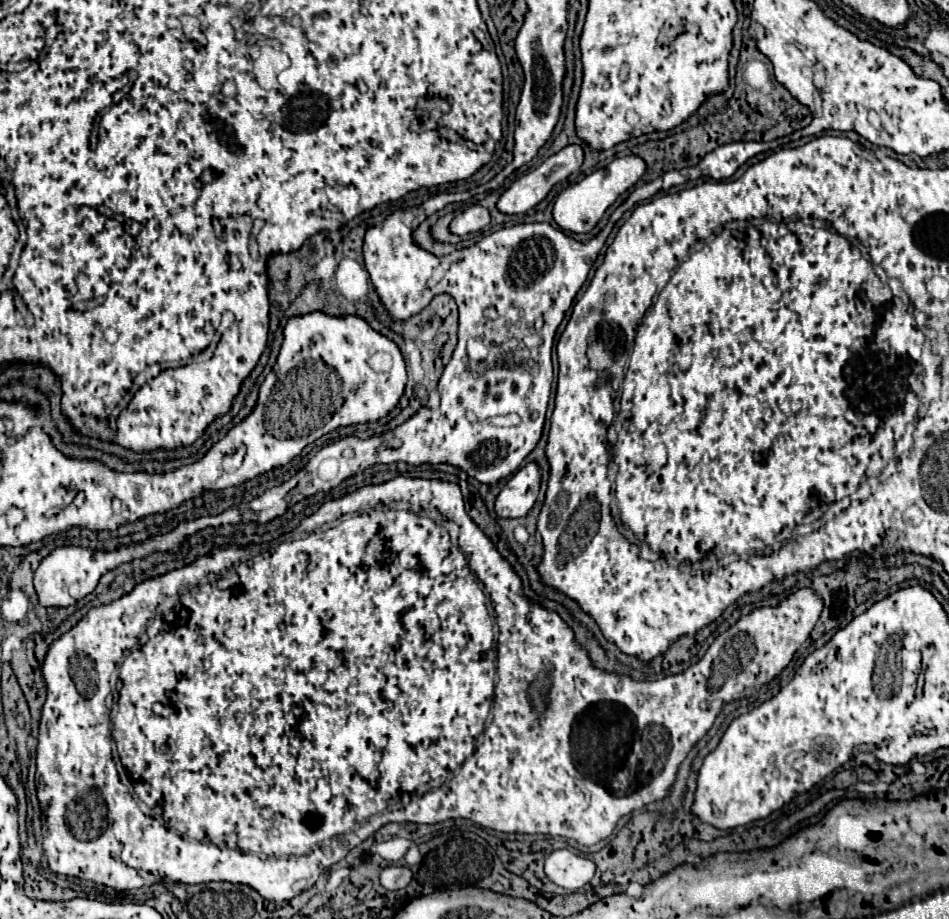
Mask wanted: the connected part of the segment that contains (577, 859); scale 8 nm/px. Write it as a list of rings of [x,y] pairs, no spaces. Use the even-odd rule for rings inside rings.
[[[554,850],[546,858],[544,872],[554,884],[568,890],[578,890],[586,886],[596,874],[596,862],[578,852]]]

